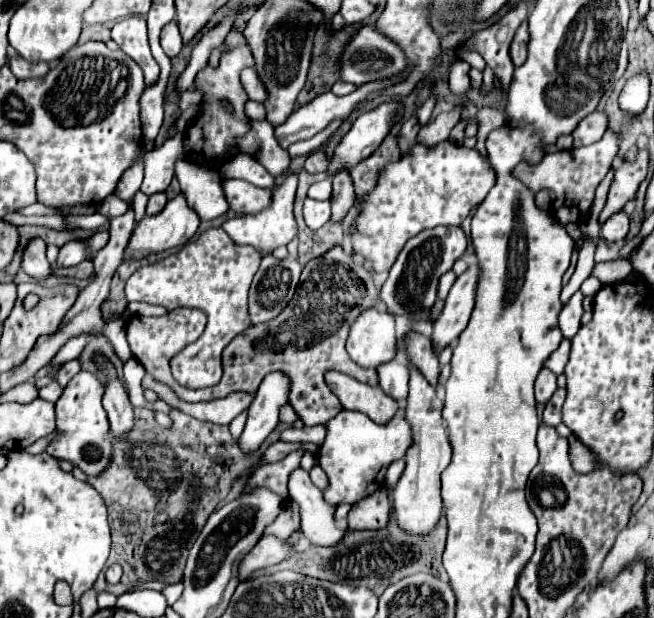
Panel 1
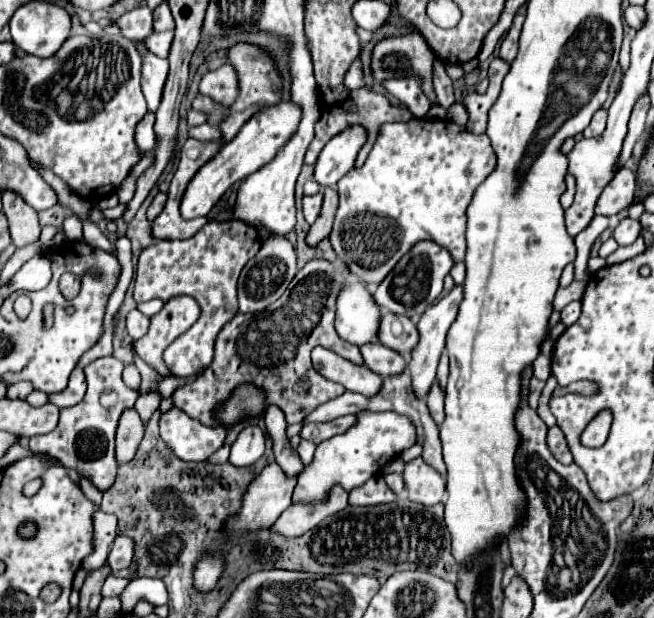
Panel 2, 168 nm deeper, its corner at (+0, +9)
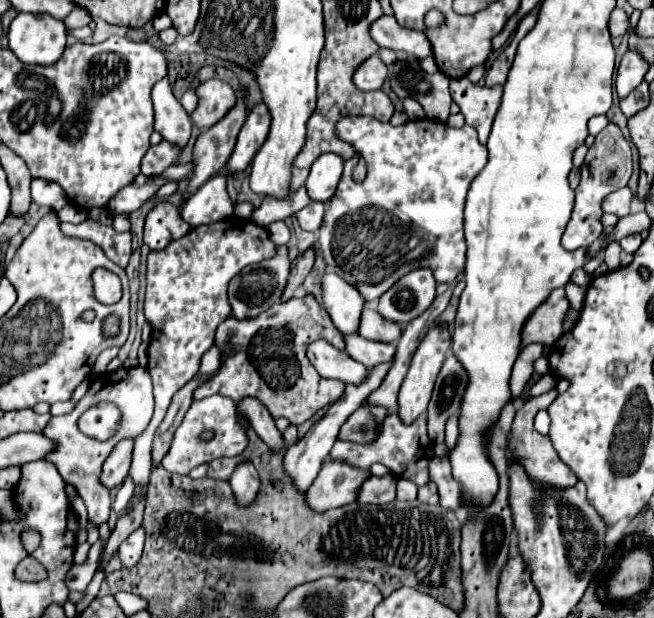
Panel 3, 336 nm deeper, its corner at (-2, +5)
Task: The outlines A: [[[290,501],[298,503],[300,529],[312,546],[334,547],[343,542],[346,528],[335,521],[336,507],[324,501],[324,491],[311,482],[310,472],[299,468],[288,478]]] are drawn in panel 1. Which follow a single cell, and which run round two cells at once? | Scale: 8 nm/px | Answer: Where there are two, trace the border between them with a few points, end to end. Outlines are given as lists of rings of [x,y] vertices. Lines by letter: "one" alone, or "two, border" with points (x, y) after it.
A: one

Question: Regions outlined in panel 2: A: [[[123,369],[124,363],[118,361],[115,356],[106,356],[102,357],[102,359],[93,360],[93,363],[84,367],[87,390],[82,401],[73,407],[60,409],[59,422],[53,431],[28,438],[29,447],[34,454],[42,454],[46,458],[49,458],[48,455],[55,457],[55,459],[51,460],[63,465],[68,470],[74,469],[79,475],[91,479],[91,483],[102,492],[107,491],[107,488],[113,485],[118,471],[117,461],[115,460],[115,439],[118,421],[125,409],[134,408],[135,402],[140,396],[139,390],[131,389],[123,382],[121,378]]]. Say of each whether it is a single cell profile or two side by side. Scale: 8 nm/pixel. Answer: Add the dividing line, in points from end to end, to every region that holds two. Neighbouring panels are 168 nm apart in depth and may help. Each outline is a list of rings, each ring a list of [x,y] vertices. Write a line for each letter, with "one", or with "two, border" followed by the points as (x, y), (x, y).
A: one

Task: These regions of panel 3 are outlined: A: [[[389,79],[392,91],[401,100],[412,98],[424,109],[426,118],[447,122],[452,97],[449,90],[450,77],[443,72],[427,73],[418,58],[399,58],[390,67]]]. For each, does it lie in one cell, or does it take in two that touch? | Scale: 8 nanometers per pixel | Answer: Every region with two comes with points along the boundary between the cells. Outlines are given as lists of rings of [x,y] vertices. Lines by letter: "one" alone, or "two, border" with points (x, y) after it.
A: one

